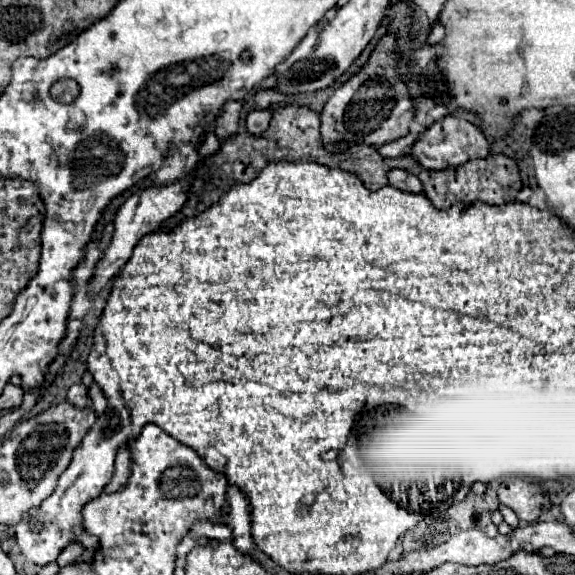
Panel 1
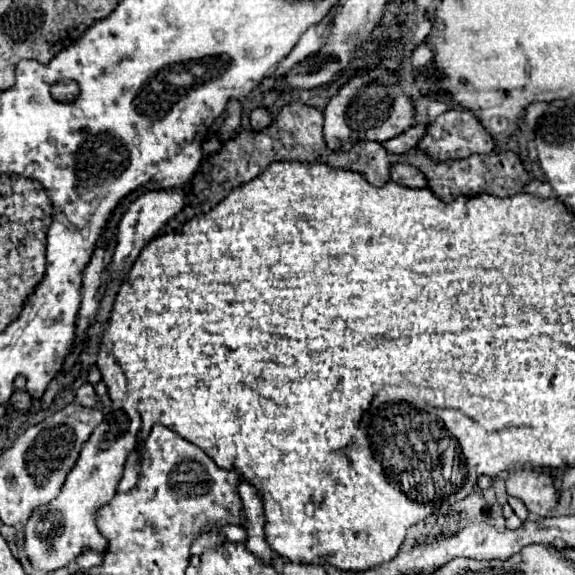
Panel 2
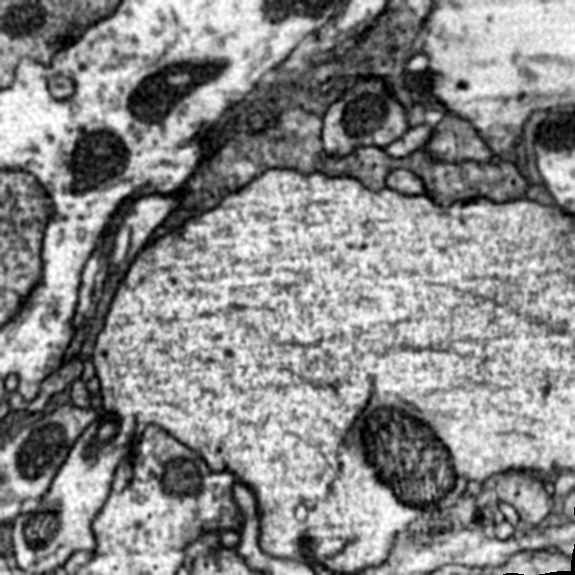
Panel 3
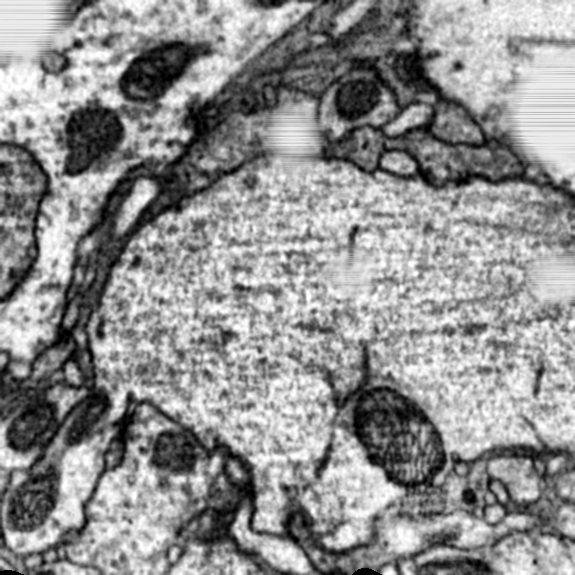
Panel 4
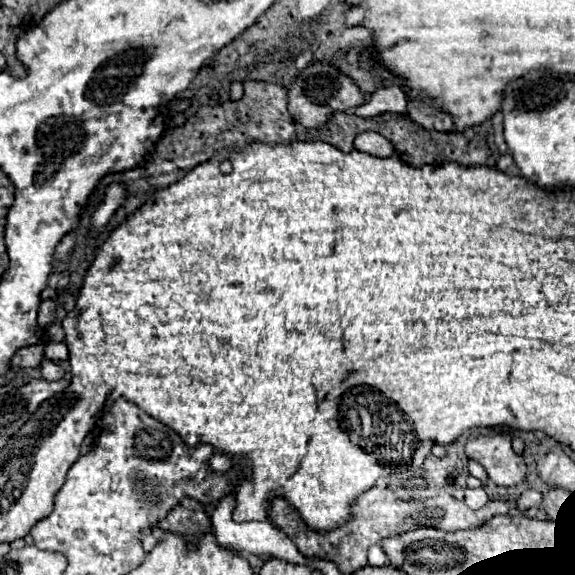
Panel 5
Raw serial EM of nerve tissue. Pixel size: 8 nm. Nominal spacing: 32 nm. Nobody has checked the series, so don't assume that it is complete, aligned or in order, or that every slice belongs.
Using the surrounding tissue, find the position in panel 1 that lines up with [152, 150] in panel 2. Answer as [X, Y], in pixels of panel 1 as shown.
[149, 151]

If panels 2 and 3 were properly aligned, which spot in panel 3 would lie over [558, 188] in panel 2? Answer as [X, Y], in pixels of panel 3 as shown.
[554, 196]

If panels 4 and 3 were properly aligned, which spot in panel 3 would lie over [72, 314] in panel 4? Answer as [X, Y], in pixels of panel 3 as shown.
[80, 337]

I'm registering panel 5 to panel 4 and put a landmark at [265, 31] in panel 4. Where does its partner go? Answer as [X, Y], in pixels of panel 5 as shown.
[225, 23]

